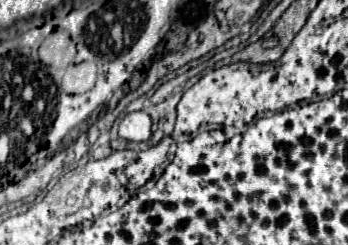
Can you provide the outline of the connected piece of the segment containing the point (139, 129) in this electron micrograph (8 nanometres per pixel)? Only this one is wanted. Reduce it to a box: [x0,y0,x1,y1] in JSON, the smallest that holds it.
[118,111,152,141]

